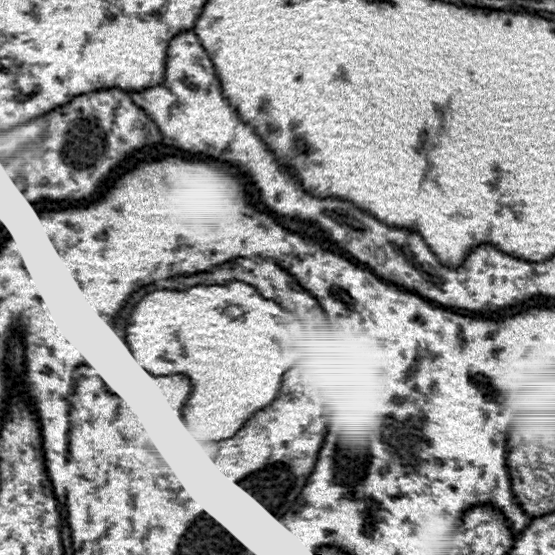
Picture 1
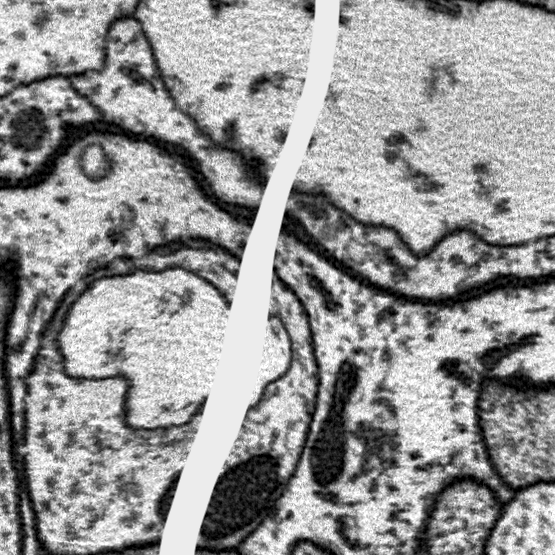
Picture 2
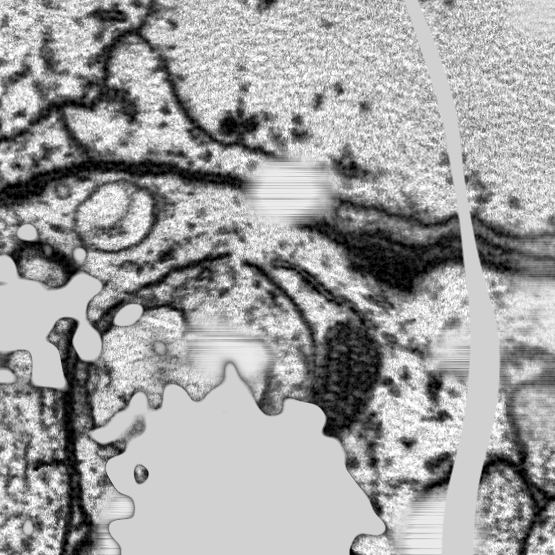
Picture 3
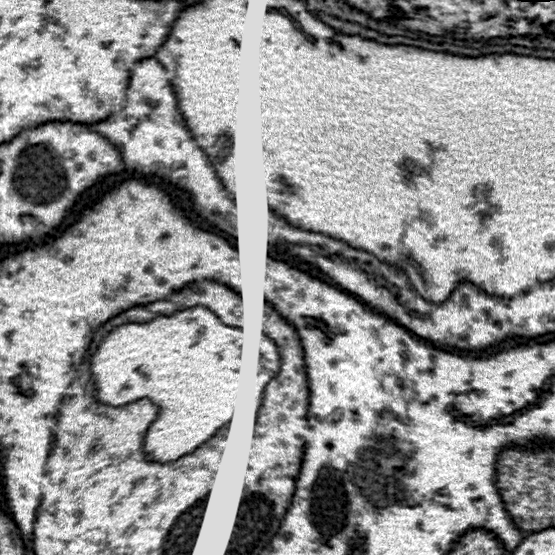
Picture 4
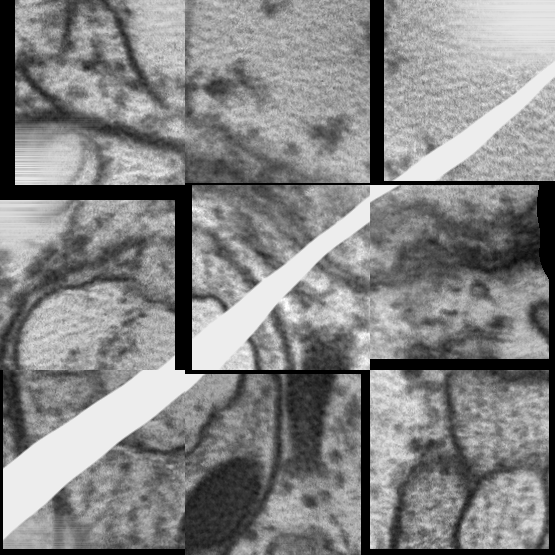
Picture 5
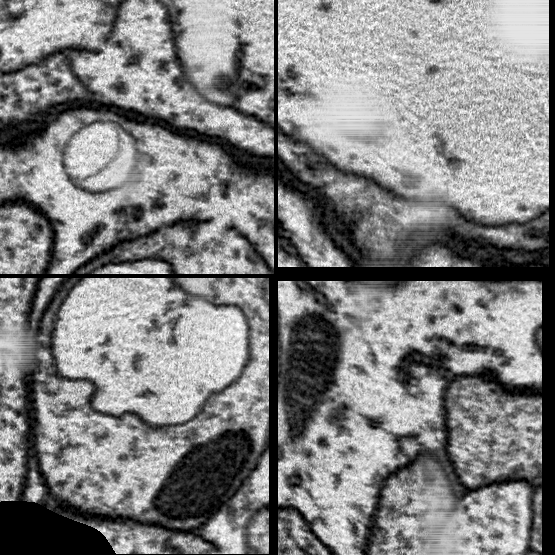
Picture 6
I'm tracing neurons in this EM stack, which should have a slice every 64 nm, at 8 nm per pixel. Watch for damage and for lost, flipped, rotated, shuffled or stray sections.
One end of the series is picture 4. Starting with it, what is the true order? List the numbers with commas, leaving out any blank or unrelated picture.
4, 1, 2, 5, 6, 3

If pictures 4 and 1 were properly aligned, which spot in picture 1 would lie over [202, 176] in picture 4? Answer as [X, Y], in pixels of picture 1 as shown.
[250, 160]

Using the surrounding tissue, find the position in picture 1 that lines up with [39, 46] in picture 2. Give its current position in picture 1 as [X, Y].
[100, 50]

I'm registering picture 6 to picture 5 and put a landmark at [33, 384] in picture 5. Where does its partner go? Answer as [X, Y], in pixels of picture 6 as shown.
[51, 385]

